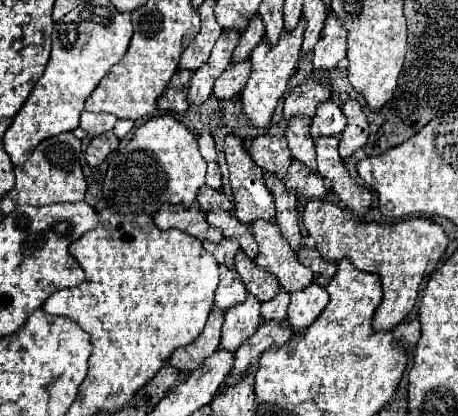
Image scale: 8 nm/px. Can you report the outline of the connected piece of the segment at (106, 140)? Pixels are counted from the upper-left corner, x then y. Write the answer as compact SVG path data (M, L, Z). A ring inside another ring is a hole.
M106 132L106 134L100 134L96 136L88 148L86 148L86 162L90 166L98 166L104 162L104 158L118 146L118 138L114 132Z

